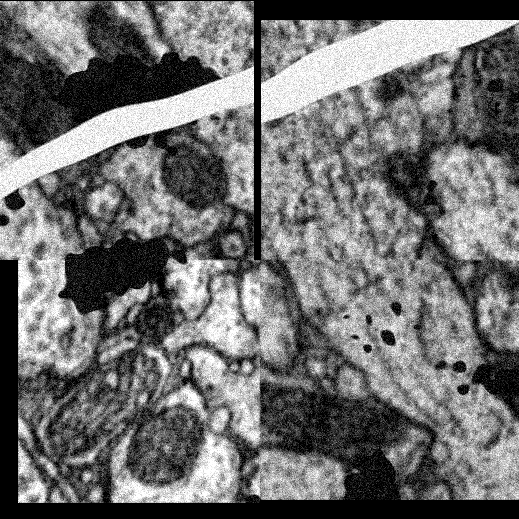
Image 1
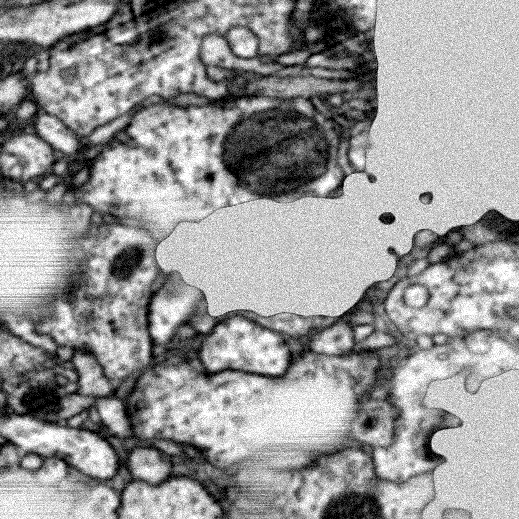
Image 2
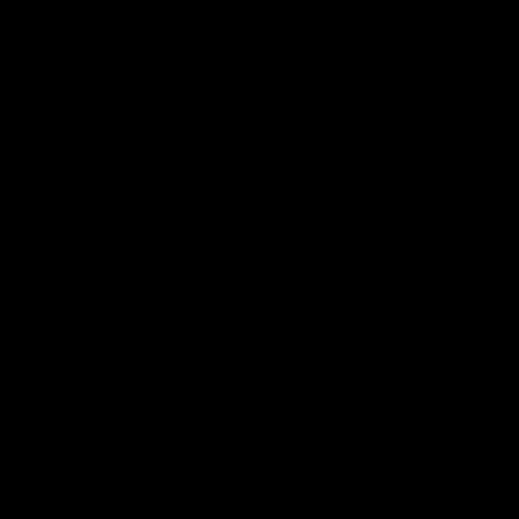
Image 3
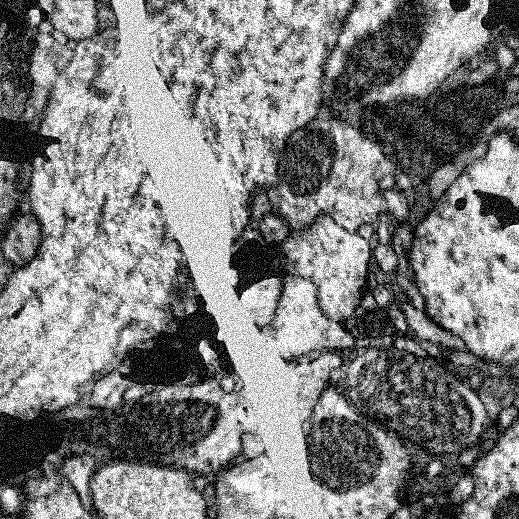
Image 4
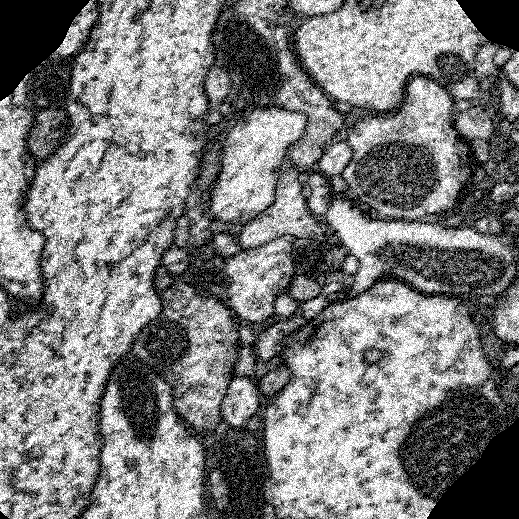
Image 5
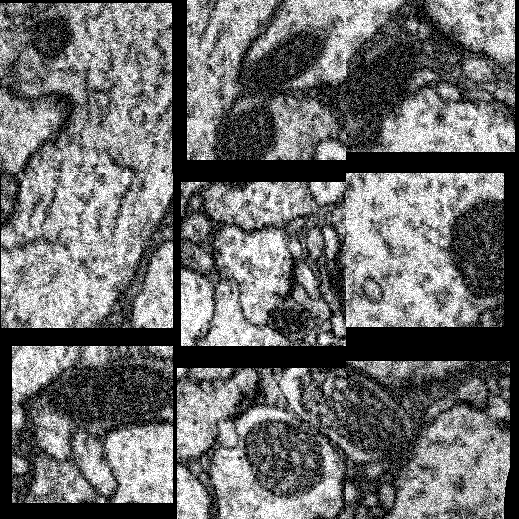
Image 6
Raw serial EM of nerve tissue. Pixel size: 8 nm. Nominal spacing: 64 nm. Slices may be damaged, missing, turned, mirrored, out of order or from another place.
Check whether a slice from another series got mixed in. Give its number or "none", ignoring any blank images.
2

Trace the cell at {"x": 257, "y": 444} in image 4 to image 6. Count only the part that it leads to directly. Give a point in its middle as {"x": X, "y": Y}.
{"x": 228, "y": 436}

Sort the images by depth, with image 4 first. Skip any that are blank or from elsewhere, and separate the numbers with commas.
4, 1, 6, 5

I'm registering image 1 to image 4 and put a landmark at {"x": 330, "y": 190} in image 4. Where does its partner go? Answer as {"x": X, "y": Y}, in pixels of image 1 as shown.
{"x": 163, "y": 199}

